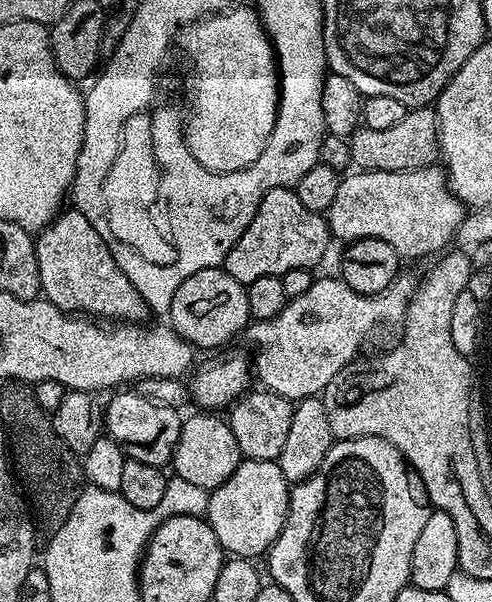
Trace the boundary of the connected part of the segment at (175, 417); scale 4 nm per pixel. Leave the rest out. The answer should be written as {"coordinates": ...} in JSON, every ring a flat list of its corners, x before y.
{"coordinates":[[120,391,116,398,106,405,106,433,117,441,131,460,167,466,176,450,180,438,181,414,170,407,154,403,151,397,144,397,135,391]]}

